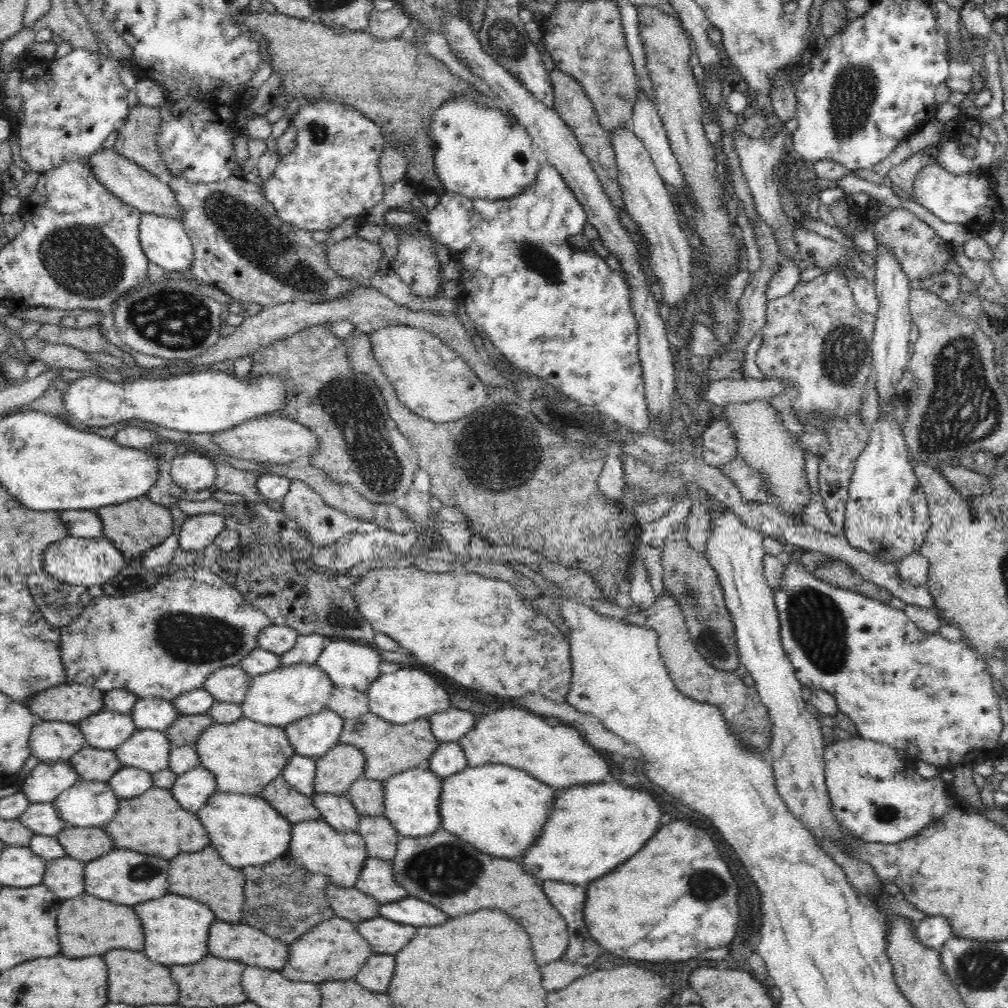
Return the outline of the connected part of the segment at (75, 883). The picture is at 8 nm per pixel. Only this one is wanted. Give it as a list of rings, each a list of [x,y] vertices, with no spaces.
[[[66,856],[45,861],[43,883],[58,898],[76,898],[85,893],[84,865],[81,860]]]

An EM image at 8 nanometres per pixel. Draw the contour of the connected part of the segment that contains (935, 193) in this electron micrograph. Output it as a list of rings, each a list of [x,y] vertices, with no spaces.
[[[935,161],[934,164],[928,164],[918,172],[911,195],[906,197],[919,205],[922,204],[924,208],[928,208],[940,220],[958,222],[977,235],[980,230],[989,230],[995,223],[994,212],[1002,209],[996,196],[994,184],[991,184],[990,179],[984,176],[985,173],[982,169],[954,175]]]

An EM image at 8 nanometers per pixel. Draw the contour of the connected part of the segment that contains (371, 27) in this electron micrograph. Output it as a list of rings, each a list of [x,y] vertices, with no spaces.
[[[392,6],[391,10],[380,11],[375,8],[369,18],[370,22],[365,32],[376,38],[392,39],[400,37],[408,26],[411,26],[412,18],[406,15],[404,9]]]

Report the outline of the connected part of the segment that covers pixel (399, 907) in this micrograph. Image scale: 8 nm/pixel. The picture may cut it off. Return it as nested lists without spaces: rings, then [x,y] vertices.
[[[416,897],[401,898],[379,906],[379,916],[412,926],[436,926],[446,920],[446,914],[436,906]]]

